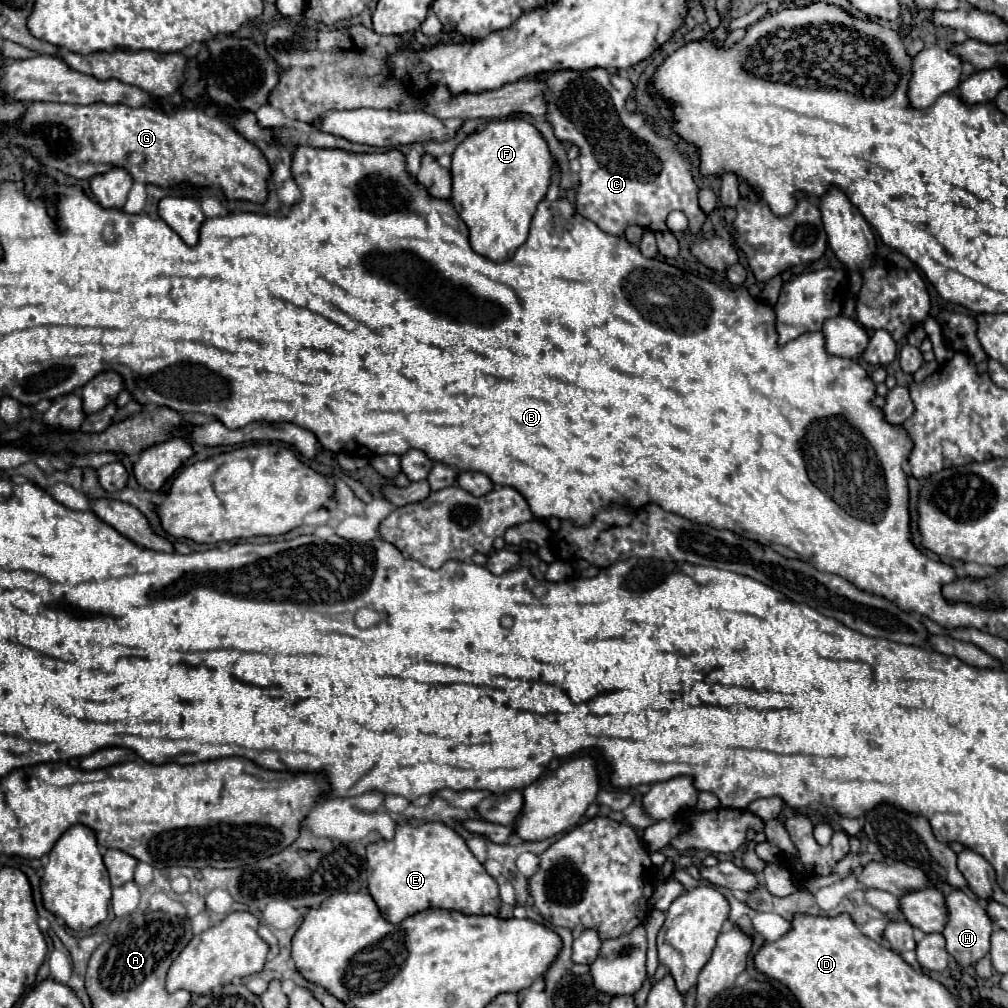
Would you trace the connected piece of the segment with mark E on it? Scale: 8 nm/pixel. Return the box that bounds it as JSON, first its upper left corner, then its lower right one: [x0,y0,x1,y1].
[367,822,501,924]

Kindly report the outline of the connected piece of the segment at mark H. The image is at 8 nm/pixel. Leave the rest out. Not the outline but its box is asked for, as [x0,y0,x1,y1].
[943,890,993,966]

